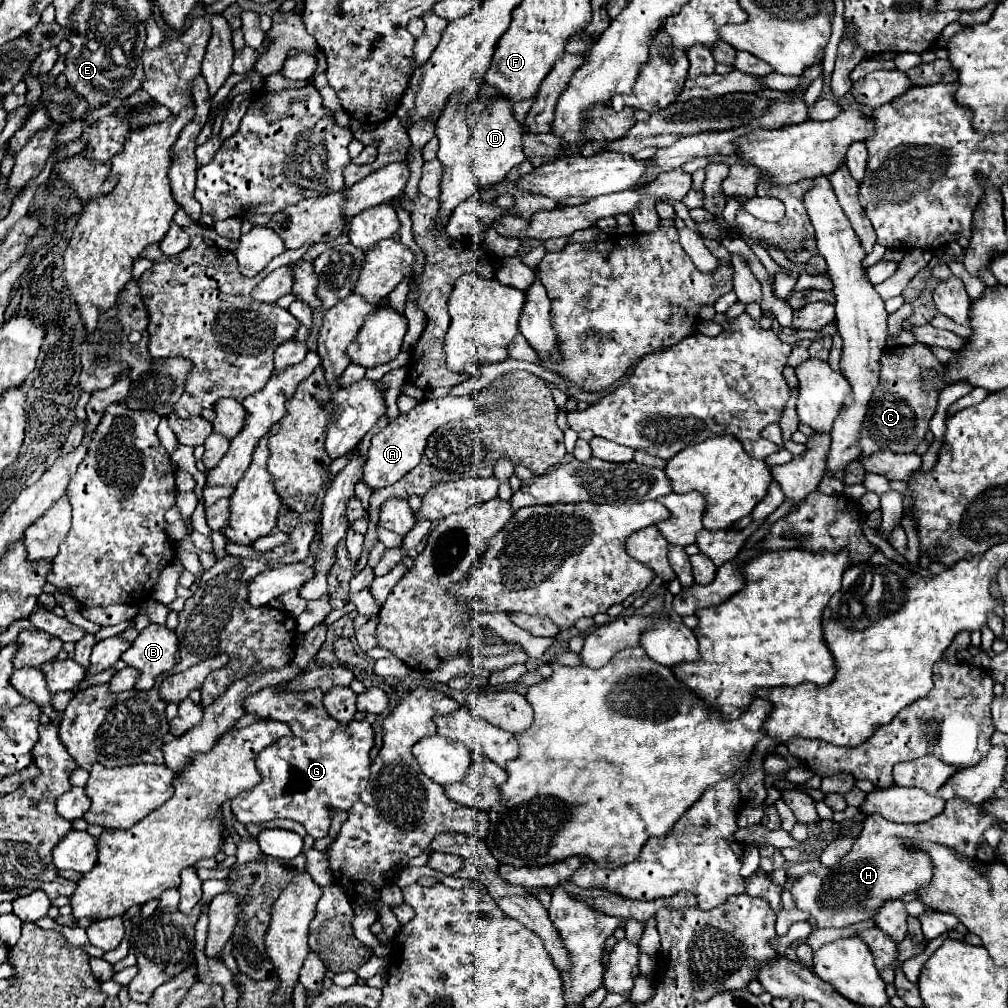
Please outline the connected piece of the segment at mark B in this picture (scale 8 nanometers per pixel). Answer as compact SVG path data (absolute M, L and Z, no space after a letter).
M151 623L149 627L145 627L139 637L133 641L133 645L121 655L121 659L139 671L139 679L135 683L135 689L139 691L149 691L153 687L153 681L157 675L169 671L175 667L175 657L177 657L177 651L179 651L179 641L177 641L177 635L175 631L169 631L165 625L155 625Z

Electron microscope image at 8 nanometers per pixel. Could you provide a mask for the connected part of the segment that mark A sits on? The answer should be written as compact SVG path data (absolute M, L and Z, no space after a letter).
M441 397L441 399L425 399L423 403L415 405L409 413L399 415L385 429L381 429L377 435L373 435L371 447L367 453L367 463L363 469L363 483L371 491L397 483L405 473L409 473L413 467L417 467L417 463L423 457L427 437L437 427L441 427L443 423L449 423L449 421L467 419L467 417L475 415L477 407L479 405L473 403L471 397Z

